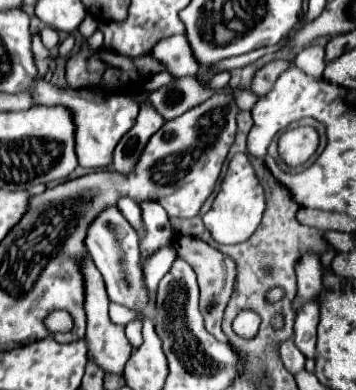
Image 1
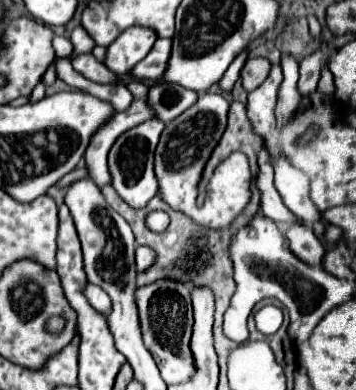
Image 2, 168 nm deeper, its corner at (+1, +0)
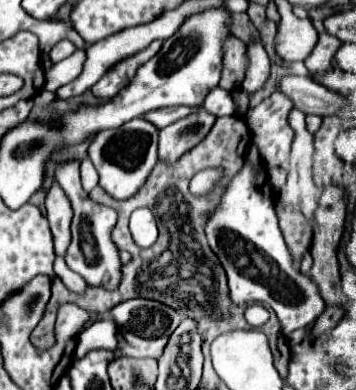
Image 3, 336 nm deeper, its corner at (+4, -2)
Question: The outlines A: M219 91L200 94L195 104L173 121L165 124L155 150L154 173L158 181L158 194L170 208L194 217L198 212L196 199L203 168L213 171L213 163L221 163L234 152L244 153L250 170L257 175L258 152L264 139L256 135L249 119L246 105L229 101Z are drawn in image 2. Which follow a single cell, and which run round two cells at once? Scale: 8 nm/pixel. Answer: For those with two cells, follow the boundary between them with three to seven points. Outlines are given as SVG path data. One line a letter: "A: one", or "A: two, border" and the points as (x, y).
A: two, border (230, 104), (225, 128), (215, 147), (209, 153), (204, 167)

